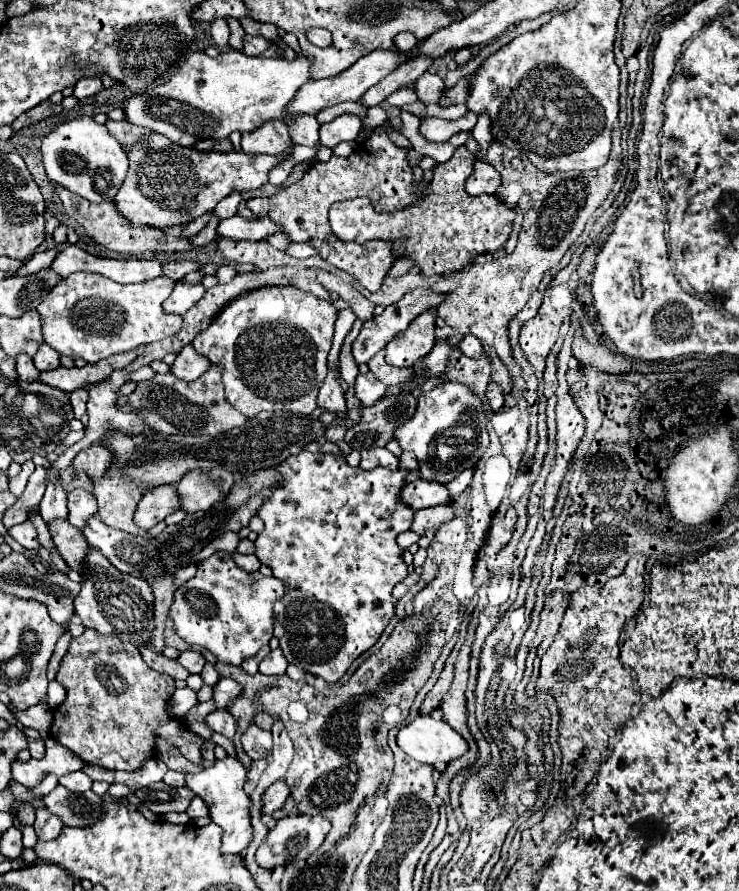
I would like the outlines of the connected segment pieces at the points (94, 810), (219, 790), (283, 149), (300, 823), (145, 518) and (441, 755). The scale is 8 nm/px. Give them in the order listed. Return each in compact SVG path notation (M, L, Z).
M57 785L43 799L45 807L51 813L57 813L69 827L91 827L105 815L103 799L93 791L69 793L63 785Z
M233 757L215 761L213 767L203 769L197 775L185 775L187 787L193 789L195 795L199 795L207 803L213 823L217 823L223 829L221 853L225 855L243 855L243 851L249 847L249 841L253 839L253 825L251 825L251 815L249 815L251 799L243 791L245 775L247 775L247 769Z
M273 119L261 125L259 129L253 129L249 133L243 133L241 149L245 153L269 153L269 155L281 155L291 153L291 137L287 131L285 121Z
M293 815L293 817L279 819L277 825L269 831L265 845L257 851L257 855L255 855L257 863L265 869L273 869L277 865L287 865L293 861L307 859L309 853L313 853L317 847L321 847L321 843L325 841L329 831L331 831L331 821L327 817L321 817L321 815L315 815L315 817Z
M159 485L157 489L147 489L137 505L135 523L141 529L151 529L179 507L181 497L173 485Z
M423 715L397 733L397 745L415 761L439 769L463 757L469 749L467 741L449 723Z

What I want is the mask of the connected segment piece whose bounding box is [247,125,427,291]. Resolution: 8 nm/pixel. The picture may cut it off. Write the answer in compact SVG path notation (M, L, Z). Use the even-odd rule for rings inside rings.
M383 125L377 127L369 139L359 143L349 157L333 155L327 163L315 163L295 185L269 199L249 199L247 207L257 217L271 217L273 221L281 223L285 235L289 235L291 241L309 243L311 247L319 249L319 255L325 261L347 271L365 289L377 291L389 267L395 263L393 245L389 245L389 241L367 241L363 245L357 245L351 241L337 239L327 219L329 207L337 201L367 197L371 199L371 205L377 213L395 213L411 205L421 193L427 193L427 187L423 187L421 191L413 189L413 169L407 163L407 149L395 145L389 137L387 125Z

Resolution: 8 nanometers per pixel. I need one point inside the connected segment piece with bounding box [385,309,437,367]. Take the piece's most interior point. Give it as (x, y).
(416, 342)

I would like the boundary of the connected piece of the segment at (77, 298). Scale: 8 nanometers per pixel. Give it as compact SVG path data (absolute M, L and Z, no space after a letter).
M73 273L55 285L37 307L43 321L43 339L59 355L97 363L117 353L137 349L181 329L181 317L167 313L163 301L173 293L175 281L157 277L135 285L121 285L97 273Z

